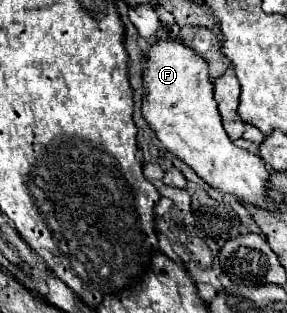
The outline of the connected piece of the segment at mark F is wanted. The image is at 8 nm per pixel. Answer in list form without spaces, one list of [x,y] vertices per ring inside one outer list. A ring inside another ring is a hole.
[[[162,25],[158,31],[158,39],[156,43],[150,47],[150,51],[146,53],[144,59],[144,85],[146,85],[146,95],[142,101],[142,117],[146,119],[146,123],[154,129],[156,137],[162,141],[162,145],[174,153],[178,159],[186,161],[186,165],[190,165],[190,169],[194,169],[194,173],[204,179],[208,185],[212,185],[214,189],[234,195],[240,203],[244,203],[246,207],[264,207],[270,203],[268,199],[268,169],[264,167],[264,163],[252,155],[246,149],[236,147],[230,137],[226,135],[222,121],[220,121],[220,113],[212,95],[212,81],[208,75],[208,65],[202,61],[202,57],[198,53],[194,53],[192,49],[188,49],[178,37],[172,37],[172,31]]]

